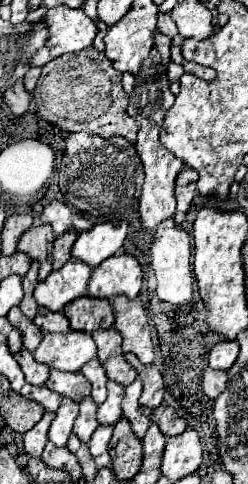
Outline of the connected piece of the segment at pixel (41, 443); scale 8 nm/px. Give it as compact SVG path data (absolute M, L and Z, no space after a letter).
M45 412L45 416L43 416L29 432L23 434L25 452L27 452L29 456L35 456L35 458L41 456L41 452L43 452L43 448L45 448L45 444L47 444L47 430L49 430L49 424L51 424L53 418L55 418L55 414Z

